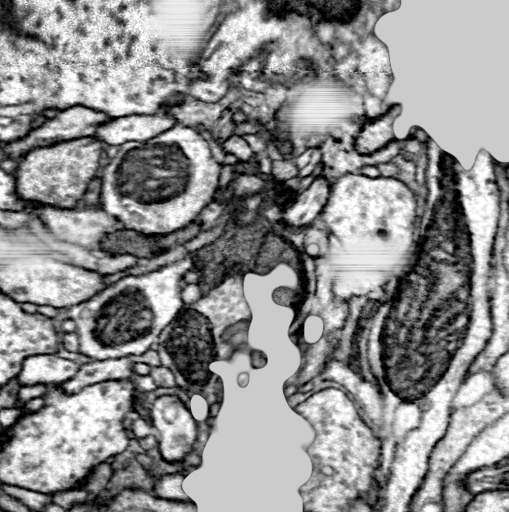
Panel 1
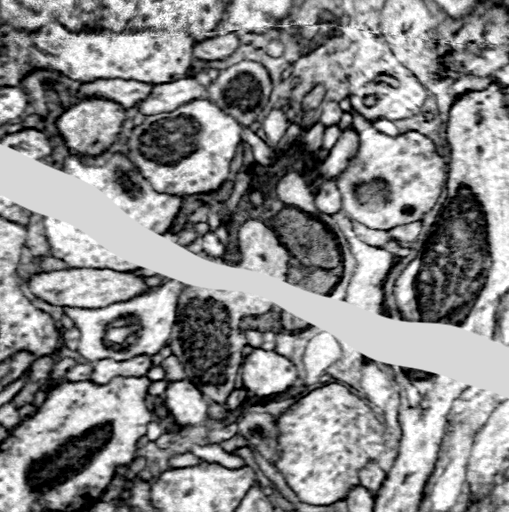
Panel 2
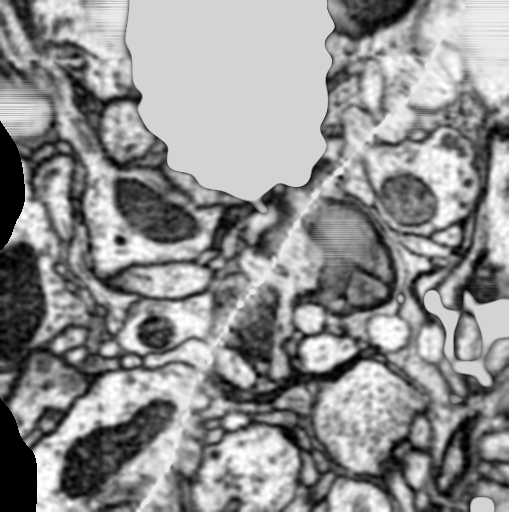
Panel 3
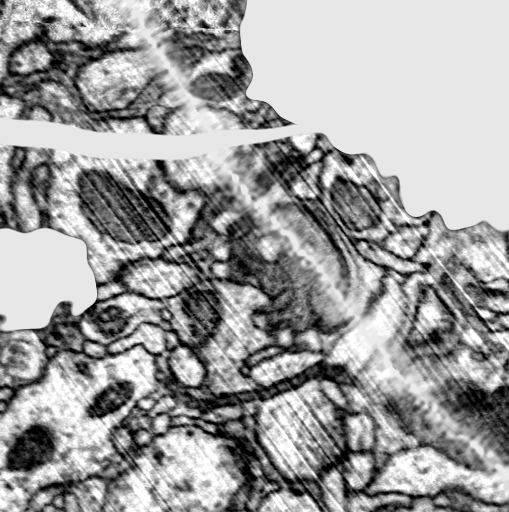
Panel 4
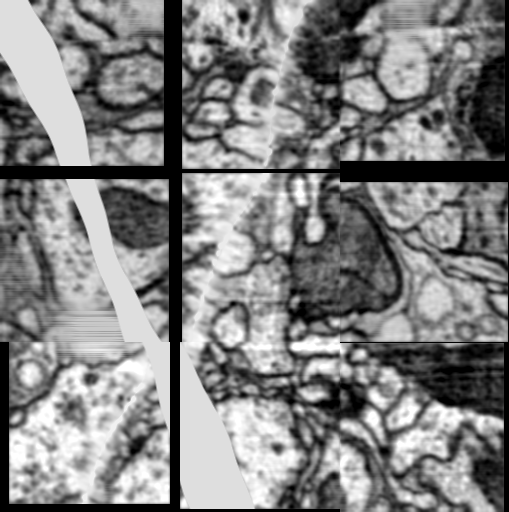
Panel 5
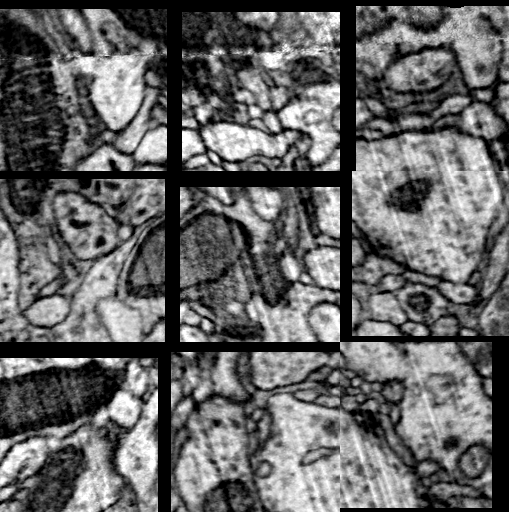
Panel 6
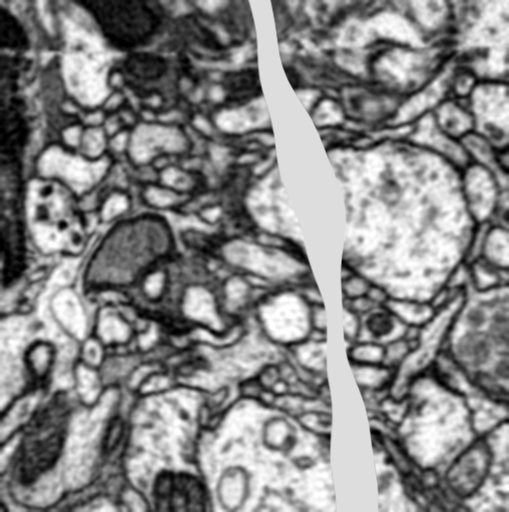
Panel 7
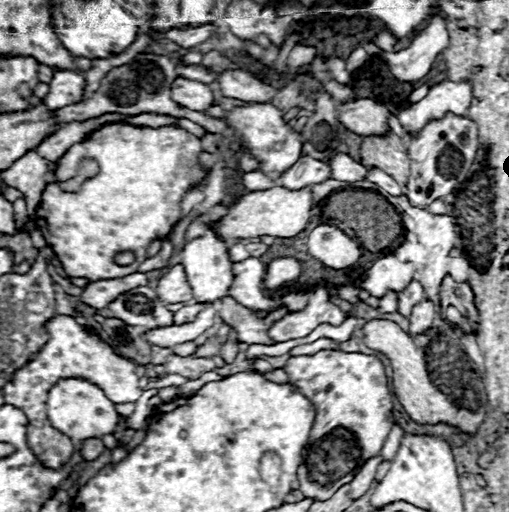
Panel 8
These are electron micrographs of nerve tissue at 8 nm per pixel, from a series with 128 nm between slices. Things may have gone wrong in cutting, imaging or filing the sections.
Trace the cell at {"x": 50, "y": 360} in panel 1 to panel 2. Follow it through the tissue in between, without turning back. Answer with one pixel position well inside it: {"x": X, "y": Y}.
{"x": 80, "y": 373}

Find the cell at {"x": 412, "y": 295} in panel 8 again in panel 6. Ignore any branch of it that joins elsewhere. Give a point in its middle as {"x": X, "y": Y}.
{"x": 134, "y": 376}

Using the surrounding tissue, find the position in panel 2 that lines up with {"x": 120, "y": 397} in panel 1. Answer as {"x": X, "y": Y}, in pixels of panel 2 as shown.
{"x": 127, "y": 398}

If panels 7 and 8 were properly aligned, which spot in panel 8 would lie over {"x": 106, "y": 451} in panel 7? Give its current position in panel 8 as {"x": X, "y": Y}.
{"x": 401, "y": 408}

